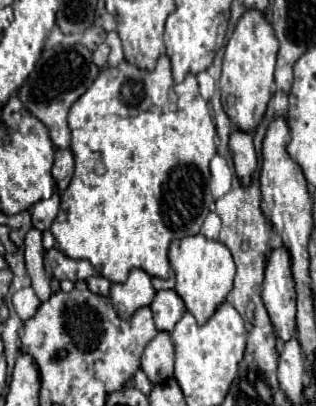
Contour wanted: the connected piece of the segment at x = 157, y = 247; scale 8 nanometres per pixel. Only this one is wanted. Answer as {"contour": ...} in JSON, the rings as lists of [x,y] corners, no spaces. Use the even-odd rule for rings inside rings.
{"contour":[[[166,55],[158,57],[152,71],[120,61],[116,67],[104,67],[88,91],[70,107],[68,125],[72,131],[70,149],[76,159],[76,171],[62,193],[60,213],[50,227],[58,249],[68,257],[88,259],[96,273],[102,273],[102,277],[112,283],[126,281],[132,267],[166,279],[170,275],[170,241],[200,233],[210,209],[216,212],[208,165],[214,155],[220,155],[217,152],[219,137],[214,109],[210,99],[202,97],[198,77],[186,75],[184,83],[176,85]],[[172,89],[178,101],[170,99]]]}

